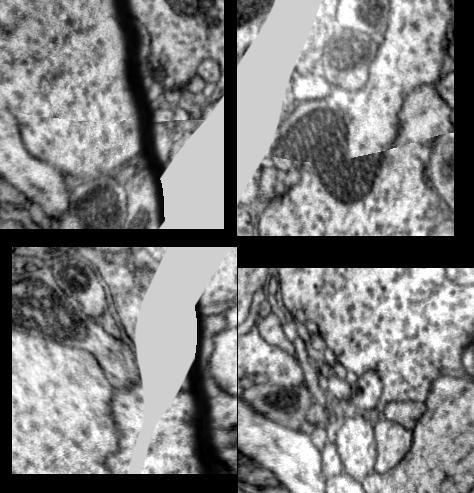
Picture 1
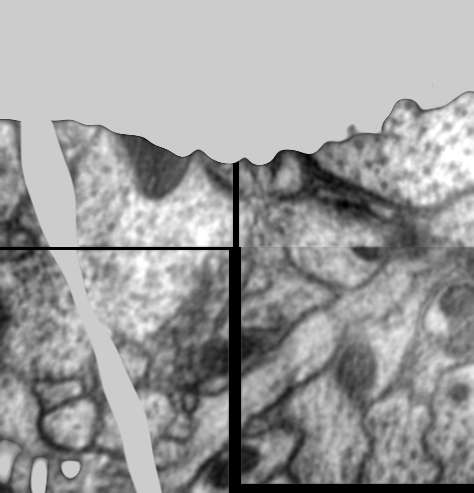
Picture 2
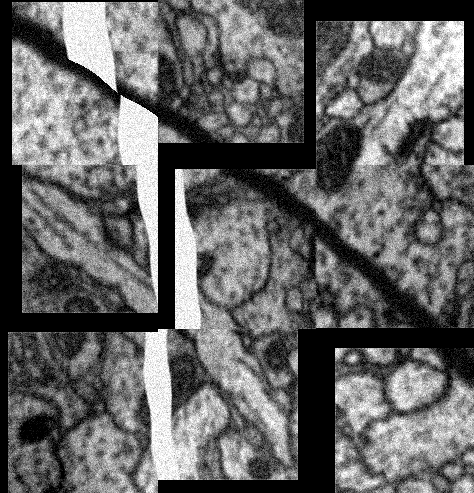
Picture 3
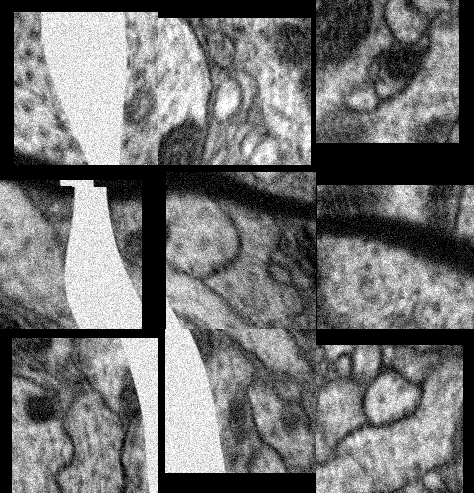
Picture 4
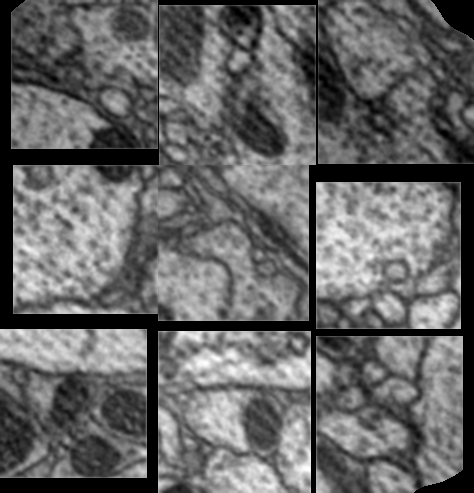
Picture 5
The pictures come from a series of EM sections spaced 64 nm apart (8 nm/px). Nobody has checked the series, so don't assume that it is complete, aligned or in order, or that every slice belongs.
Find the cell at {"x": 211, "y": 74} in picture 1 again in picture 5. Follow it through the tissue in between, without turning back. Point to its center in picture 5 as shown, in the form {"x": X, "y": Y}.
{"x": 163, "y": 106}

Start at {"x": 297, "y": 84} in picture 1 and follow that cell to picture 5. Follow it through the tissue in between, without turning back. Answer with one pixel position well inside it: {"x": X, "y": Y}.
{"x": 240, "y": 60}

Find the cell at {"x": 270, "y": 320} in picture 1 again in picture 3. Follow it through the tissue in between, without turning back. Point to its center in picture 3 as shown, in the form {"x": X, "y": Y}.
{"x": 295, "y": 300}

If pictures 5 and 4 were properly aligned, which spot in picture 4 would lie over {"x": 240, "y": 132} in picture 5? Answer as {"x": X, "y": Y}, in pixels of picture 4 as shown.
{"x": 326, "y": 198}

